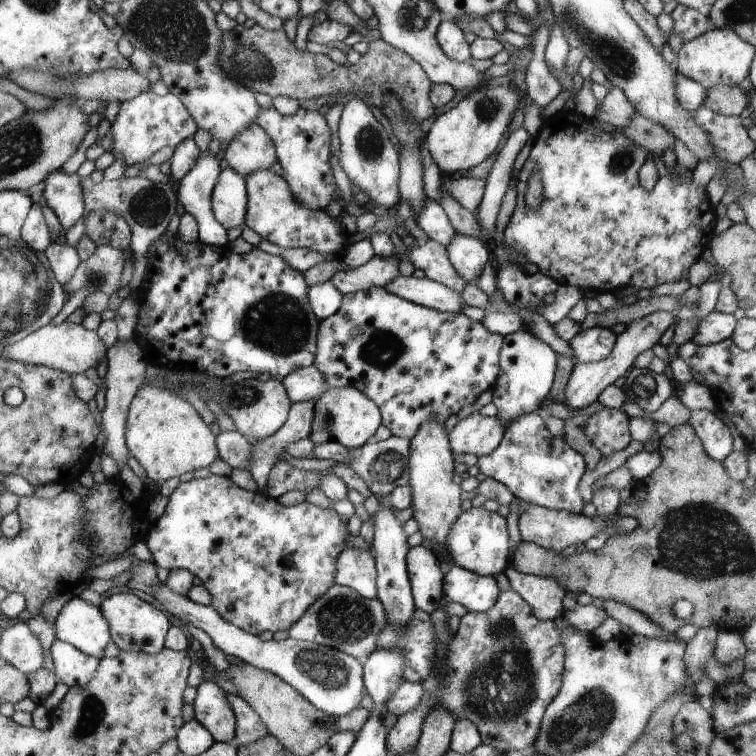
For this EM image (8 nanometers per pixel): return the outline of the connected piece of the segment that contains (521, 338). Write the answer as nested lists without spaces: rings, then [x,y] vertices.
[[[525,327],[505,338],[502,350],[502,373],[493,392],[492,403],[498,412],[496,418],[506,428],[512,420],[522,418],[524,414],[540,412],[542,402],[548,398],[553,388],[557,370],[557,353],[542,340],[533,336]]]

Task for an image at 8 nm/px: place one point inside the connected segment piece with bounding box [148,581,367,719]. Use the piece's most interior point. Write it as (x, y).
(333, 681)

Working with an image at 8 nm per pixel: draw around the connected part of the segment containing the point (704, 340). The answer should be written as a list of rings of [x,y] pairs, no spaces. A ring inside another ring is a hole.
[[[713,311],[702,319],[692,342],[699,346],[718,344],[732,337],[737,320],[734,314]]]

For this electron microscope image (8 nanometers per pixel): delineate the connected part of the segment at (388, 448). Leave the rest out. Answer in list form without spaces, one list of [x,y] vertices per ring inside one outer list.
[[[392,436],[384,441],[368,443],[358,448],[350,449],[350,460],[347,466],[352,468],[356,474],[362,476],[362,480],[368,484],[368,489],[372,495],[384,496],[390,495],[392,490],[397,487],[408,484],[410,480],[410,456],[411,441],[408,438],[400,438],[400,436]]]

